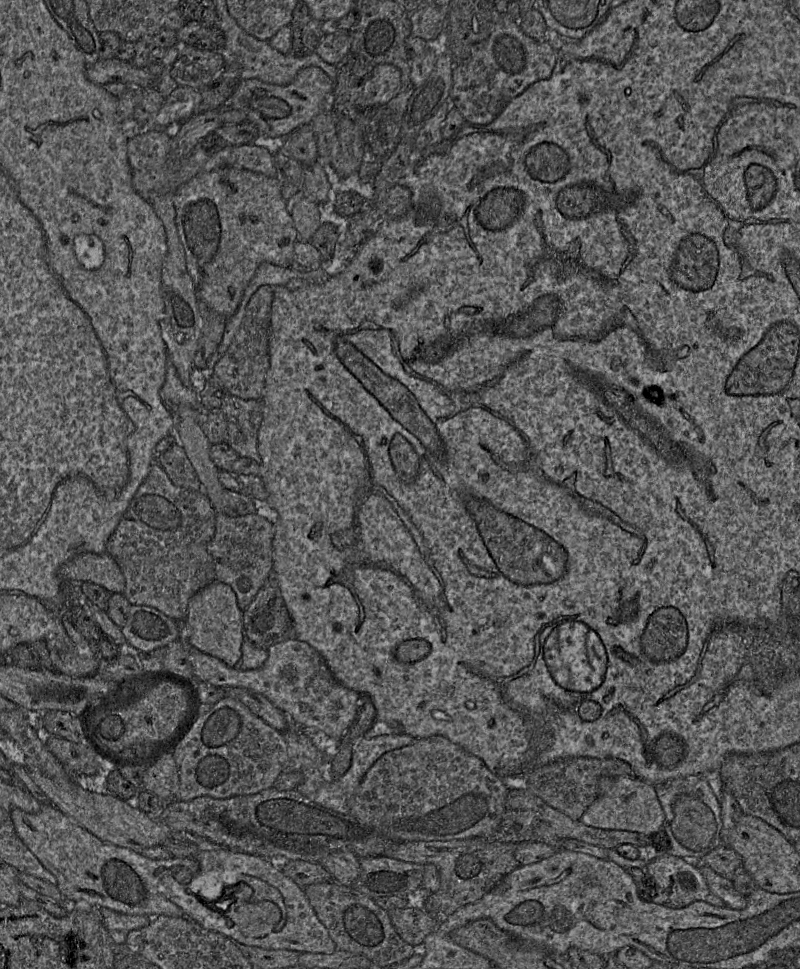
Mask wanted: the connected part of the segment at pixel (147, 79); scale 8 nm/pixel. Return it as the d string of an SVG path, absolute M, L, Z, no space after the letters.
M116 57L99 59L96 63L87 65L86 76L89 81L99 86L121 82L146 89L156 88L158 84L158 77L150 74L146 68L137 68L130 62L124 62Z

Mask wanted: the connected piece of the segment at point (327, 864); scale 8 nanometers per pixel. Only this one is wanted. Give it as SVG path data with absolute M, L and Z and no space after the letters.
M334 851L320 864L330 873L333 881L346 887L352 886L361 871L359 858L350 851Z

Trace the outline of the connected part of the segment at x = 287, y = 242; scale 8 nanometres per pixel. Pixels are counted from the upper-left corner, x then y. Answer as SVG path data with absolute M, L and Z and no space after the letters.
M239 167L202 172L174 192L173 203L187 269L193 279L197 297L226 318L237 311L245 289L261 263L291 267L294 262L294 245L298 241L298 232L292 213L287 210L277 177L268 177Z

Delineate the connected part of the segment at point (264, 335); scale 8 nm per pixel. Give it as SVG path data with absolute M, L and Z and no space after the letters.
M263 285L256 291L246 307L245 316L229 348L212 370L212 374L231 395L242 399L262 398L270 366L269 340L273 298L273 288L269 285Z

